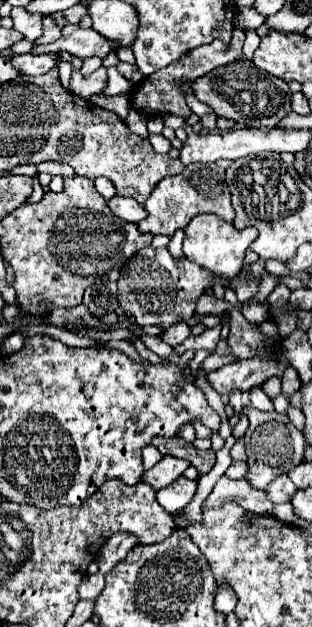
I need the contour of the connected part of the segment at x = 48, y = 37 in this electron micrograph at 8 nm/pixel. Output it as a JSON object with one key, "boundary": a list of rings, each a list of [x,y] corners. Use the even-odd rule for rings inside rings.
{"boundary":[[[44,17],[44,35],[42,35],[36,43],[52,43],[52,41],[56,41],[60,35],[62,35],[62,29],[56,25],[56,21]]]}

